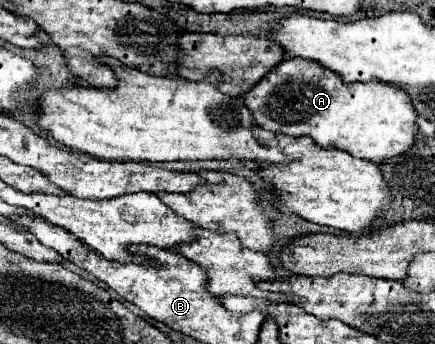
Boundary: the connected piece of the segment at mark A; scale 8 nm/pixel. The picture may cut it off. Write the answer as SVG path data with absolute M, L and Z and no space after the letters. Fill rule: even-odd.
M287 58L261 82L261 86L255 86L245 98L245 106L253 110L253 116L257 116L257 126L271 130L271 132L281 132L287 136L311 136L317 146L329 148L337 146L355 158L371 160L371 162L385 162L389 158L401 156L407 150L413 148L415 136L417 136L417 110L409 98L409 94L393 84L383 84L383 82L353 82L347 84L341 80L337 72L331 72L323 68L319 62L313 60L303 60L303 58Z

